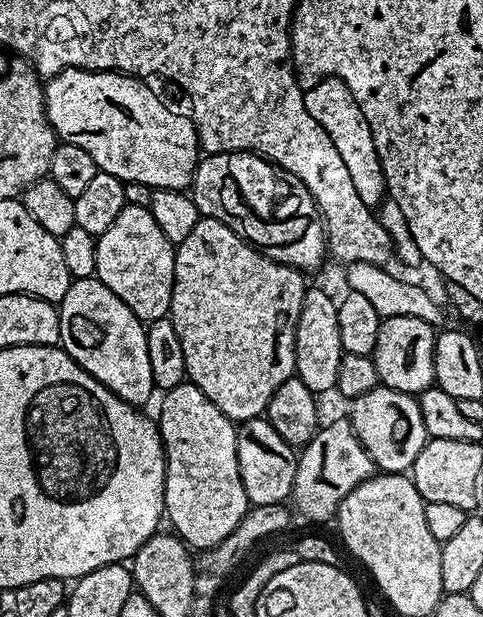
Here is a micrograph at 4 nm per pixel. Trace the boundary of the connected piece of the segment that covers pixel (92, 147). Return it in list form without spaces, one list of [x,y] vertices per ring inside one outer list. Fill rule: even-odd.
[[[65,70],[44,84],[44,109],[48,121],[63,143],[82,146],[90,158],[94,158],[97,169],[114,174],[129,184],[144,184],[147,188],[169,188],[184,190],[189,187],[202,159],[200,139],[196,133],[196,122],[191,115],[167,108],[156,97],[152,88],[147,88],[143,79],[122,72],[89,72],[87,70]]]

